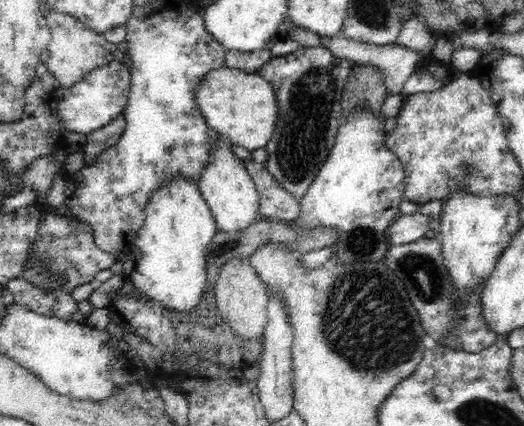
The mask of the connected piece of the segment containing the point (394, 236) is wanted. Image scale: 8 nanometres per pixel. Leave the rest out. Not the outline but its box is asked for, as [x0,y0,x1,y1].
[388,211,429,244]

